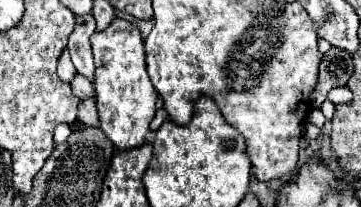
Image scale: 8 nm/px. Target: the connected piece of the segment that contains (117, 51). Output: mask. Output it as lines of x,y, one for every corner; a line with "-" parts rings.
114,18
114,22
104,32
96,32
90,42
96,64
94,98
100,114
100,128
118,150
138,148
146,144
148,138
152,138
150,122
156,112
154,104
158,96
146,72
146,54
140,30
128,20

